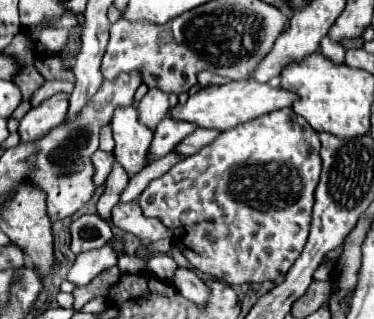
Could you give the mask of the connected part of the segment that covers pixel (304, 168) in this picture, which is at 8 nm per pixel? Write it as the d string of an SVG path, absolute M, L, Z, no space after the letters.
M290 108L274 110L222 132L200 152L180 160L164 176L152 180L140 194L140 206L144 216L158 218L174 232L174 246L178 246L192 268L230 286L272 282L290 270L306 244L314 190L322 168L318 152L320 140L312 126L306 126Z

